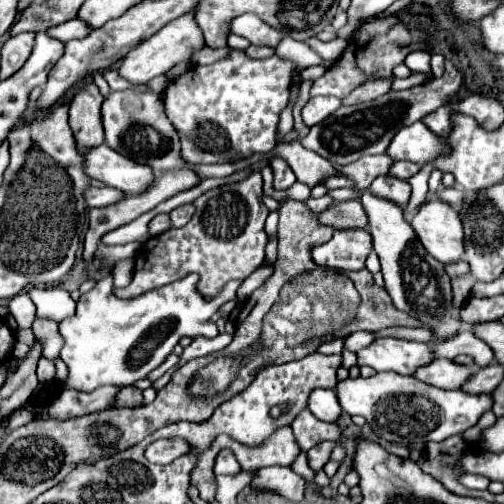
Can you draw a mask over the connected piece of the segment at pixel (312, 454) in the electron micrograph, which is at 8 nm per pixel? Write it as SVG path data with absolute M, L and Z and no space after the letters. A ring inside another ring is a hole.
M323 441L323 443L315 445L315 447L311 447L311 449L307 451L309 467L311 467L313 471L323 469L323 465L329 461L329 455L331 455L331 451L333 451L335 445L337 445L335 441Z

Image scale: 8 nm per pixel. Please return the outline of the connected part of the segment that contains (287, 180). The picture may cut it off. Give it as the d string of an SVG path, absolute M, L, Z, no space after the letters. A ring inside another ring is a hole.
M273 159L271 167L273 167L273 173L275 173L273 189L285 191L285 189L289 189L297 181L295 175L291 175L291 167L287 167L287 163L283 163L283 159Z

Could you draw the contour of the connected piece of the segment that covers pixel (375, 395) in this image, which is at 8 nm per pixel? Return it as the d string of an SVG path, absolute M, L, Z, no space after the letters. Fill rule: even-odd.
M393 371L377 373L369 379L343 379L335 387L339 405L349 415L363 415L367 423L377 429L377 437L399 445L425 447L425 441L445 441L447 437L461 435L473 427L483 413L493 407L493 395L467 395L463 391L443 391L413 377L403 377Z

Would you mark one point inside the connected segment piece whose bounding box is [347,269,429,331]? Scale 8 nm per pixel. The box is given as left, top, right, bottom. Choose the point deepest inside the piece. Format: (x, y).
(376, 312)

